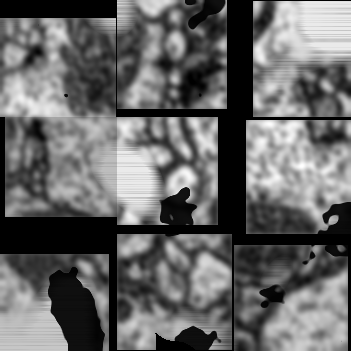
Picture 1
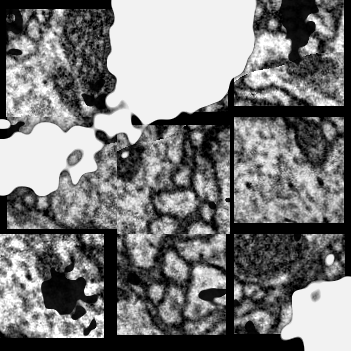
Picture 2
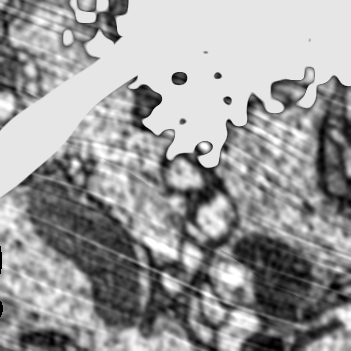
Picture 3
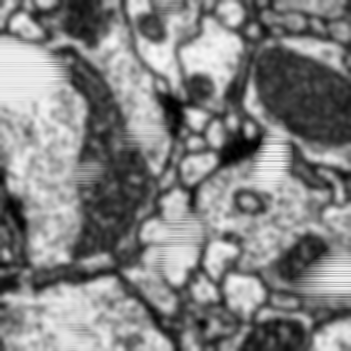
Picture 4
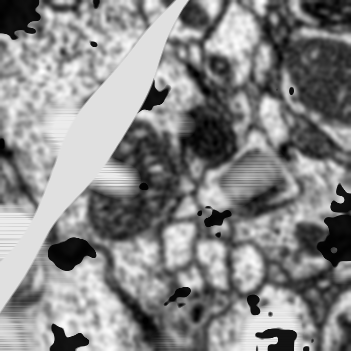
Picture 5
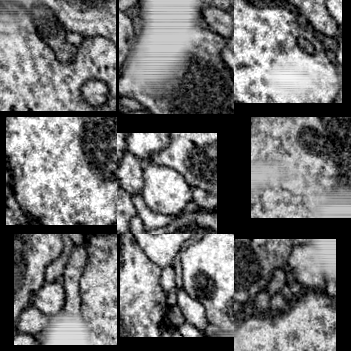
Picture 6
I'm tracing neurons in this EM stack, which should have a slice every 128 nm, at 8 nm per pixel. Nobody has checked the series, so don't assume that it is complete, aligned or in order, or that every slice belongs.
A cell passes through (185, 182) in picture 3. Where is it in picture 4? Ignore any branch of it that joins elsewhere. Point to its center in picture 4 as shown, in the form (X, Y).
(173, 206)

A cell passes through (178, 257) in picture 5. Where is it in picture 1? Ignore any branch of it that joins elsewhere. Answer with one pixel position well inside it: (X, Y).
(139, 243)

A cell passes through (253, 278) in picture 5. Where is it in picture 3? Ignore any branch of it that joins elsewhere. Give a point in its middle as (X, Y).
(242, 325)

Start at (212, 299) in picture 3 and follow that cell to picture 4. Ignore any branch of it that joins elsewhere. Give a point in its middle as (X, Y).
(205, 294)

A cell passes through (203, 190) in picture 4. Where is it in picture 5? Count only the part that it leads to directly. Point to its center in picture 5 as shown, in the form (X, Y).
(308, 235)

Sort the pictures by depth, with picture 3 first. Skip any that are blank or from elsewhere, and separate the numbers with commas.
3, 1, 2, 6, 4, 5

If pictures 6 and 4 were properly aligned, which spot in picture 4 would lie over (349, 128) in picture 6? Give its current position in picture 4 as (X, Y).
(93, 51)

